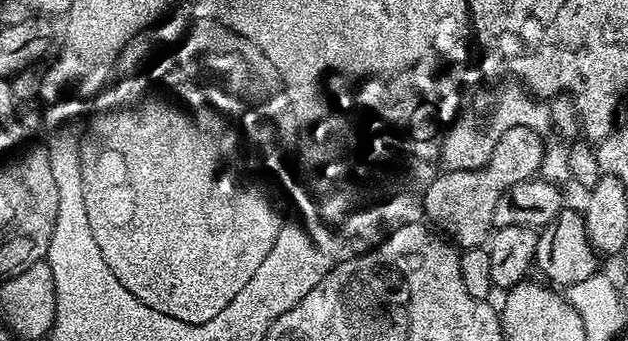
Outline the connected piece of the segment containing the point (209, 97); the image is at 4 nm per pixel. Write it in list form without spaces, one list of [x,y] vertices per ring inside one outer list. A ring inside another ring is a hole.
[[[174,17],[163,18],[157,25],[137,35],[119,55],[116,67],[126,76],[119,83],[111,82],[93,100],[90,128],[87,131],[85,128],[81,136],[80,173],[84,177],[84,205],[88,208],[92,237],[96,237],[96,245],[100,245],[104,261],[108,261],[108,269],[116,273],[120,285],[124,285],[132,297],[144,301],[144,305],[168,313],[168,317],[176,317],[176,321],[200,325],[212,321],[212,317],[216,317],[216,313],[220,313],[220,309],[224,309],[224,305],[228,305],[228,301],[232,301],[232,297],[252,281],[264,257],[272,253],[272,245],[284,222],[282,202],[288,199],[286,186],[290,183],[290,154],[293,151],[295,154],[300,136],[280,73],[276,73],[272,61],[268,61],[252,41],[212,20],[170,18]]]

